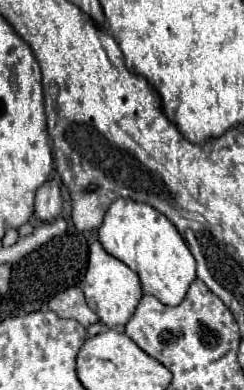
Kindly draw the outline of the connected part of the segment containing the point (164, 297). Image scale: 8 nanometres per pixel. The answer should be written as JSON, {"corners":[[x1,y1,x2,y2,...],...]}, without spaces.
{"corners":[[116,199,104,215,98,229,98,241,112,257,120,259,138,273,146,295,156,297,164,305,178,305,184,299,190,283,196,279,196,261,184,239,160,211,146,203]]}

